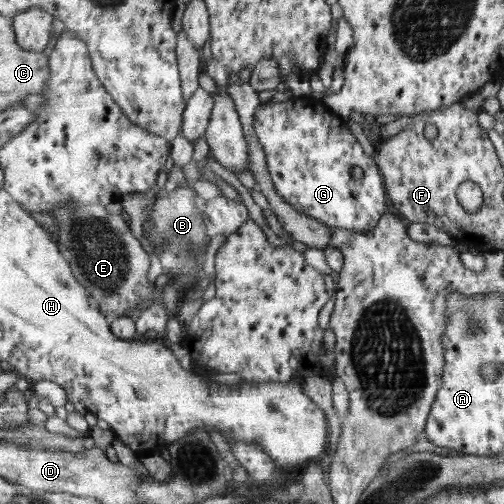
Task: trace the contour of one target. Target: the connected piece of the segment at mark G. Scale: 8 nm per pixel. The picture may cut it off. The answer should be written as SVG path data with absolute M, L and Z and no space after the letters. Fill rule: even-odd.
M295 94L284 102L261 103L255 112L254 127L267 155L269 173L275 189L285 203L333 229L365 232L377 225L377 218L385 210L385 190L379 176L380 170L369 154L363 152L363 146L347 127L347 119L338 115L331 106L315 100L311 94ZM355 166L363 168L365 176L361 180L355 180L351 174Z

